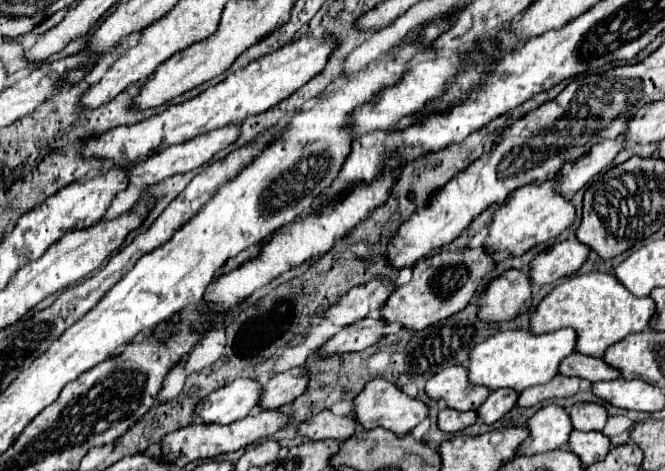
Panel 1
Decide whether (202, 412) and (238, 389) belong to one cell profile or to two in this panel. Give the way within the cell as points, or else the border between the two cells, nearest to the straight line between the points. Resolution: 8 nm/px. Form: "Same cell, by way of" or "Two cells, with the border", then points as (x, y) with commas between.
Same cell, by way of (209, 413)

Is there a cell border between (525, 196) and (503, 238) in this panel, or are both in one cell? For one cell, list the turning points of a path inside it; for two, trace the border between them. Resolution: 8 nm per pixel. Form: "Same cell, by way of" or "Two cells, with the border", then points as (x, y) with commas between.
Same cell, by way of (513, 217)

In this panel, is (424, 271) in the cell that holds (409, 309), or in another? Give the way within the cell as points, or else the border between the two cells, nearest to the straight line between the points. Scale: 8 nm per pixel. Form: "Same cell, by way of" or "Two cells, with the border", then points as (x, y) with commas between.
Same cell, by way of (416, 291)

